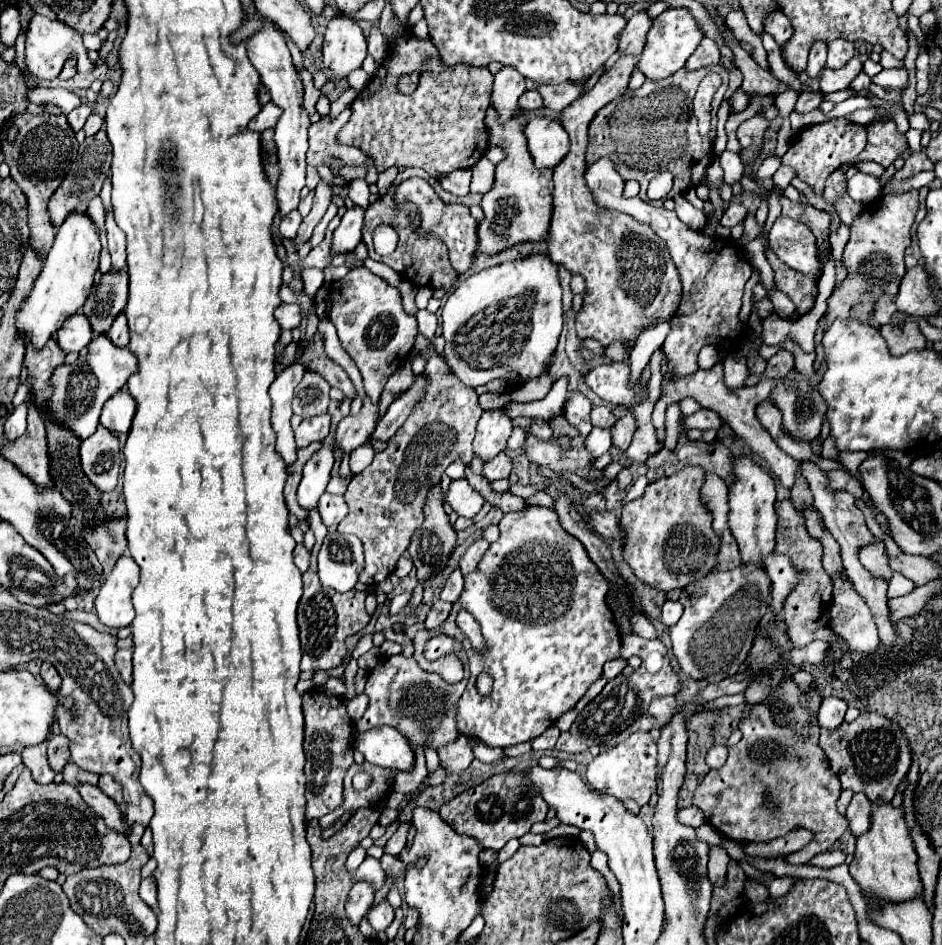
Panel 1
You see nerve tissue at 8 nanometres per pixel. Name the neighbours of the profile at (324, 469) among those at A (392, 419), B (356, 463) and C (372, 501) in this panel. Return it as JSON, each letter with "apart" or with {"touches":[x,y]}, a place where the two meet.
{"A":"apart","B":"apart","C":"apart"}

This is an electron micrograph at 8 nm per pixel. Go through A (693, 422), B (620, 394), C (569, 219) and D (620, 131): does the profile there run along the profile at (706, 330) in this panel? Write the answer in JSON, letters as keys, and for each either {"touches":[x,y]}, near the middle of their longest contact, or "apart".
{"A":"apart","B":"apart","C":{"touches":[648,226]},"D":{"touches":[613,165]}}

